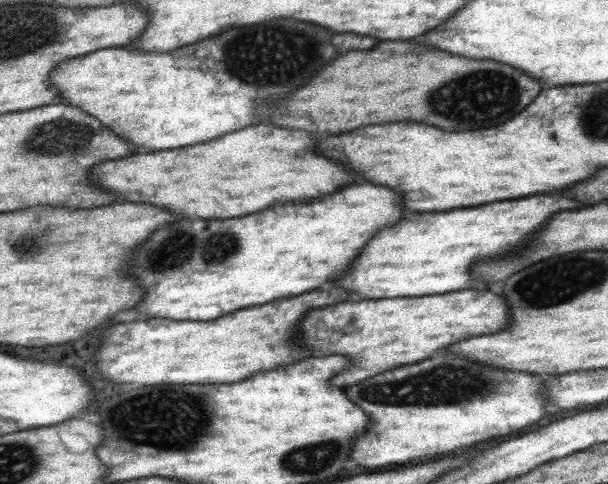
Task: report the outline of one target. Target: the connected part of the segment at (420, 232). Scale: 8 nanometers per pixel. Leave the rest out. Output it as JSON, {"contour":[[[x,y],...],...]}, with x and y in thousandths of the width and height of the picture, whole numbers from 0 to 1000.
{"contour":[[[880,403],[863,411],[844,411],[831,419],[804,419],[798,428],[768,428],[752,436],[729,436],[729,440],[679,440],[673,444],[673,457],[663,452],[646,469],[627,477],[627,486],[610,494],[600,506],[600,519],[587,527],[587,535],[577,543],[571,568],[554,585],[554,593],[564,593],[590,614],[604,618],[646,618],[646,614],[692,614],[692,610],[725,610],[735,601],[755,601],[775,593],[775,568],[771,552],[778,539],[788,535],[808,535],[821,531],[837,519],[854,514],[854,502],[863,502],[880,486],[880,473],[887,473],[910,440],[916,436],[949,436],[952,419],[936,407],[906,407],[906,403]]]}

